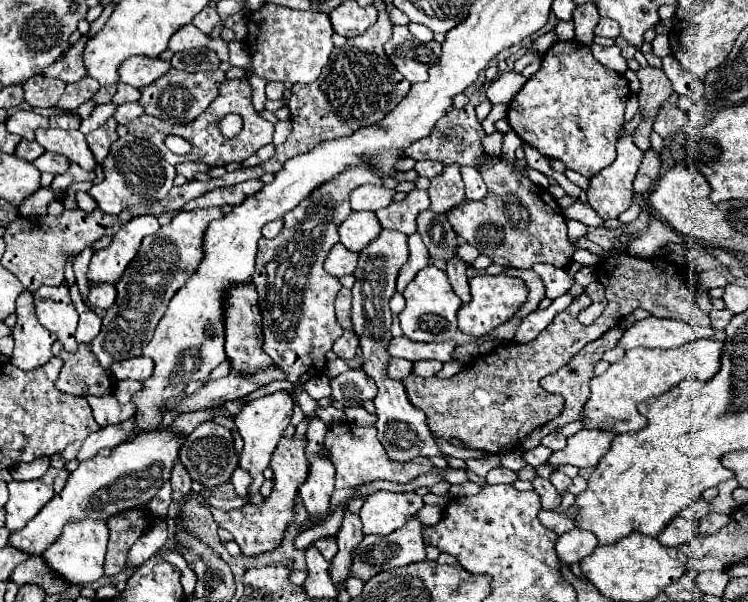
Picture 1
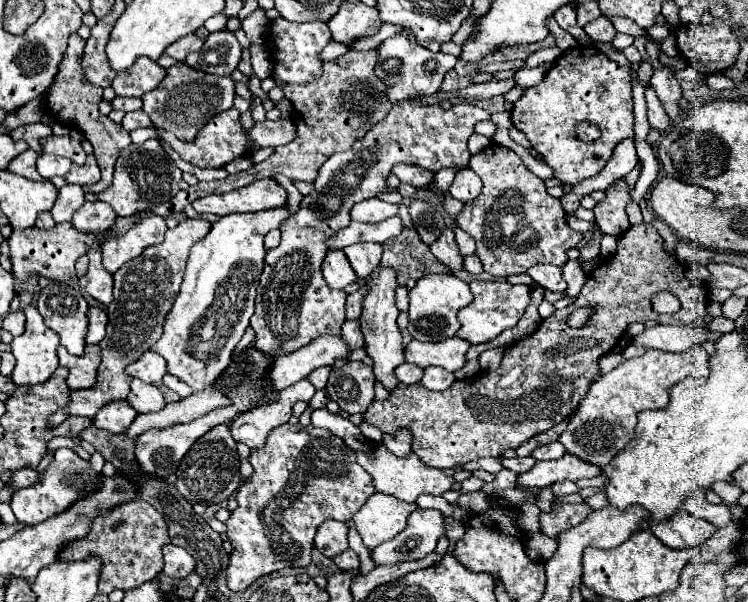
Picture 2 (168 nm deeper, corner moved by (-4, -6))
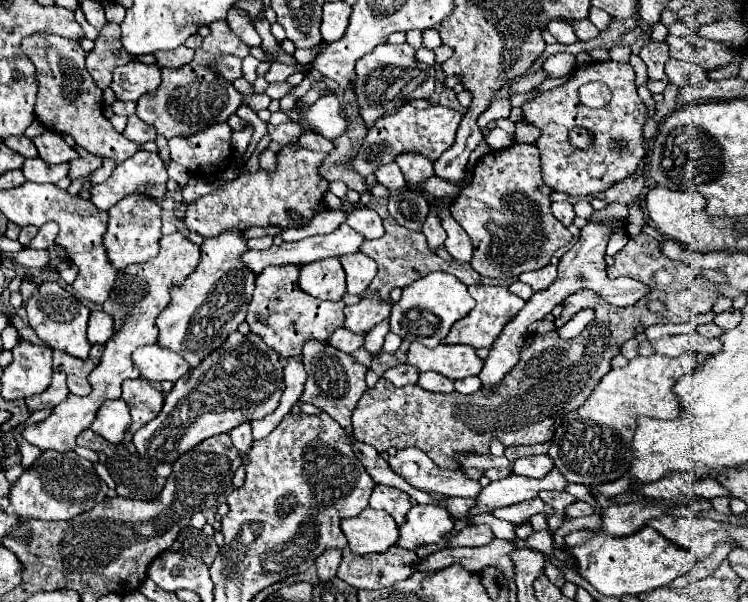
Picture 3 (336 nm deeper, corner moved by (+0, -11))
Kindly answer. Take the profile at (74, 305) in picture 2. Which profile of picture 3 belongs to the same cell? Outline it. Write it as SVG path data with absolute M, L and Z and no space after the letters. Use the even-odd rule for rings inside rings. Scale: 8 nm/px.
M44 282L38 292L26 302L28 322L38 334L40 340L44 340L50 348L62 350L66 354L72 354L76 358L86 358L90 350L90 342L86 338L86 326L90 310L68 290L60 286L60 282Z

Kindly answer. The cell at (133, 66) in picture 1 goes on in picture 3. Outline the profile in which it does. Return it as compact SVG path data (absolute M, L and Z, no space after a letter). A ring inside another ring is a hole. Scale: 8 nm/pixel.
M130 60L124 66L114 70L114 80L110 88L114 90L118 100L136 102L142 94L148 94L160 86L160 68L148 66L140 60Z

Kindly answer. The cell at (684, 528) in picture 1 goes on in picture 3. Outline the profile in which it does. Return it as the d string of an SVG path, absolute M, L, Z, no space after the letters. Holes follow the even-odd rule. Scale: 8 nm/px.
M662 514L658 518L648 520L648 526L652 526L672 544L690 550L696 556L696 560L706 558L716 548L718 542L732 540L724 524L708 518L700 518L700 516L674 518L674 516Z

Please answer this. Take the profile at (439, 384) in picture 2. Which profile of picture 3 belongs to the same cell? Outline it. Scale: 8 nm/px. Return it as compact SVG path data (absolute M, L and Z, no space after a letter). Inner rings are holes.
M424 372L420 374L420 380L418 380L418 386L428 390L428 392L452 392L454 390L454 382L448 380L446 376L442 374L436 374L436 372Z

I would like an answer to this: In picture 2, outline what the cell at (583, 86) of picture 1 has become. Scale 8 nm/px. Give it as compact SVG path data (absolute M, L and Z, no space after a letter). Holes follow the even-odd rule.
M578 45L562 53L544 81L526 89L524 97L514 103L512 123L554 169L554 177L562 185L574 187L588 177L596 177L610 161L616 145L634 137L630 69L608 59L594 47ZM582 121L596 125L602 137L592 143L578 141L574 129Z

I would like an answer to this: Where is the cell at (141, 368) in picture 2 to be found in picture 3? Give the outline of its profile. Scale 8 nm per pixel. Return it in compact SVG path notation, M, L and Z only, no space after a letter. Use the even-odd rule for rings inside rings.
M158 344L138 348L132 360L140 370L140 376L148 382L176 382L188 372L188 362L182 356L176 356L176 352L170 350L162 350Z

